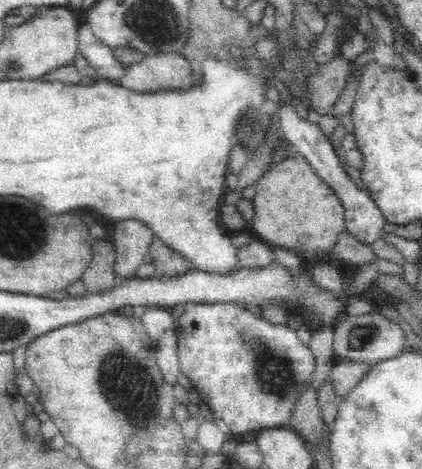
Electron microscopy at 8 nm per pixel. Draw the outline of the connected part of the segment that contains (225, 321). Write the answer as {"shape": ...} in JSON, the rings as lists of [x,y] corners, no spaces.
{"shape":[[[189,304],[183,305],[183,311],[177,315],[172,316],[172,335],[176,337],[176,356],[179,364],[179,372],[185,374],[186,378],[192,383],[192,388],[196,390],[196,394],[200,396],[201,404],[206,404],[208,410],[212,412],[215,419],[221,420],[227,424],[232,437],[237,440],[254,430],[260,428],[271,429],[272,427],[289,426],[287,422],[290,407],[293,405],[292,399],[296,396],[299,388],[308,381],[311,381],[311,376],[315,370],[315,356],[309,349],[308,345],[304,346],[300,343],[297,337],[297,330],[290,328],[287,323],[274,325],[271,324],[266,318],[252,314],[249,308],[242,307],[241,305],[233,304]]]}

